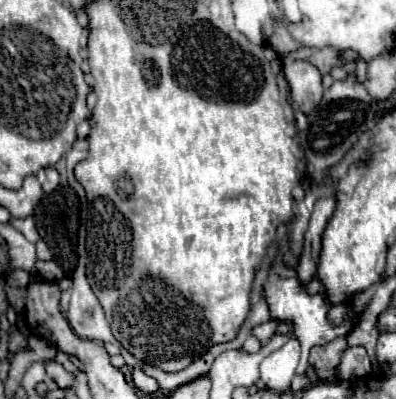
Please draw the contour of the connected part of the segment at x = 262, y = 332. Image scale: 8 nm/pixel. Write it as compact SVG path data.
M266 321L266 323L262 323L262 325L256 325L254 329L252 329L252 335L260 341L260 343L266 343L272 335L274 335L274 327L278 325L278 321Z

